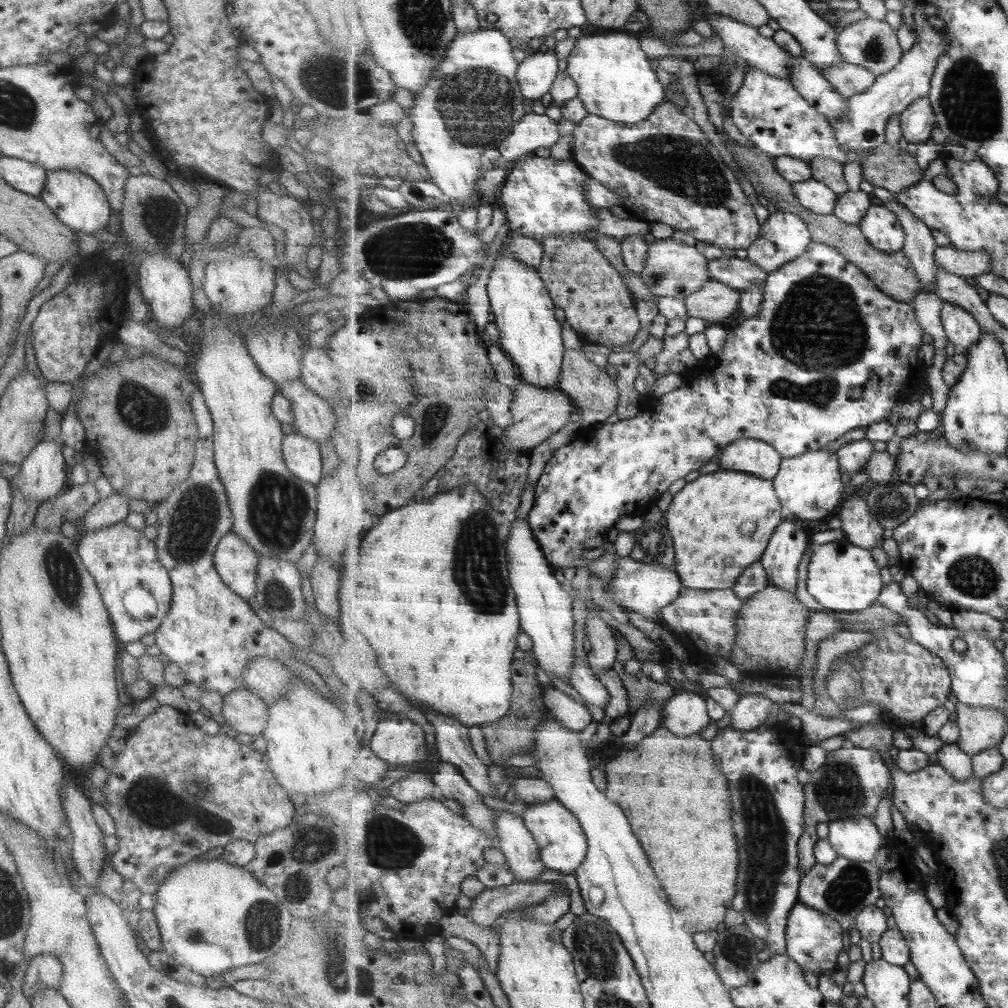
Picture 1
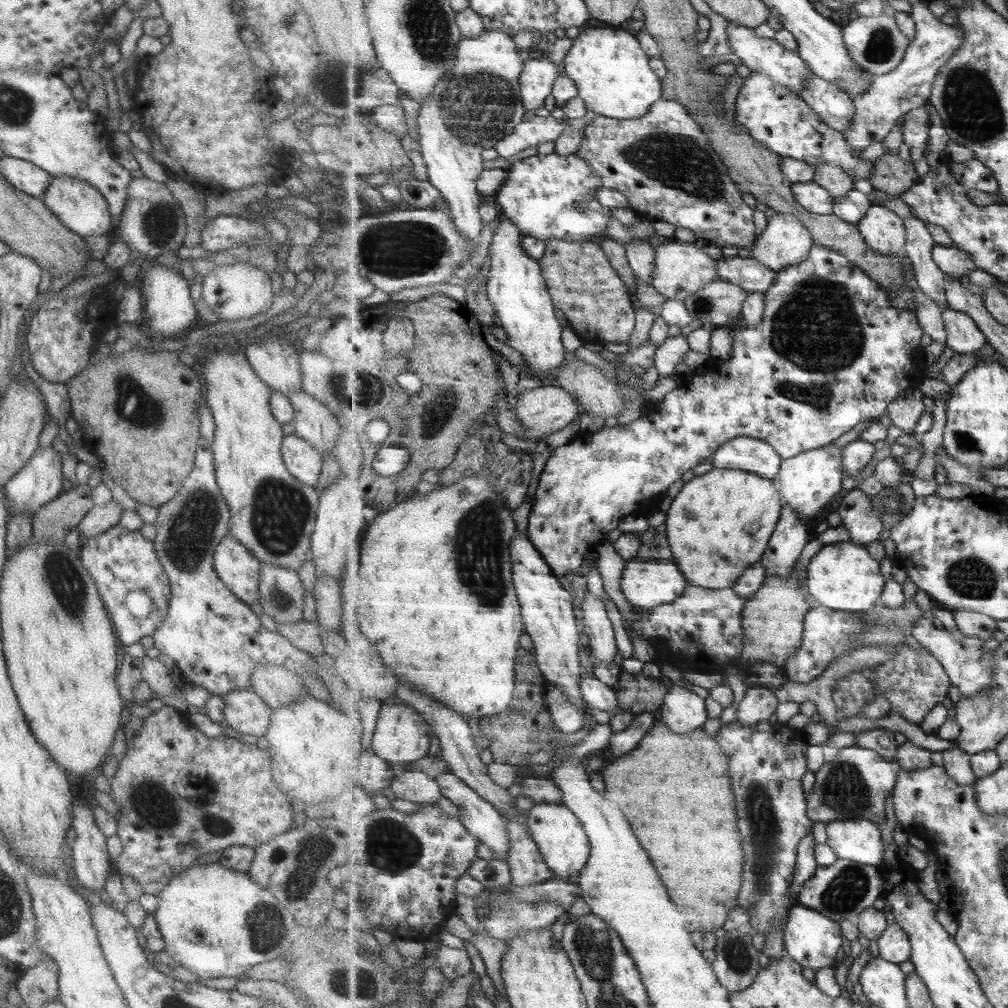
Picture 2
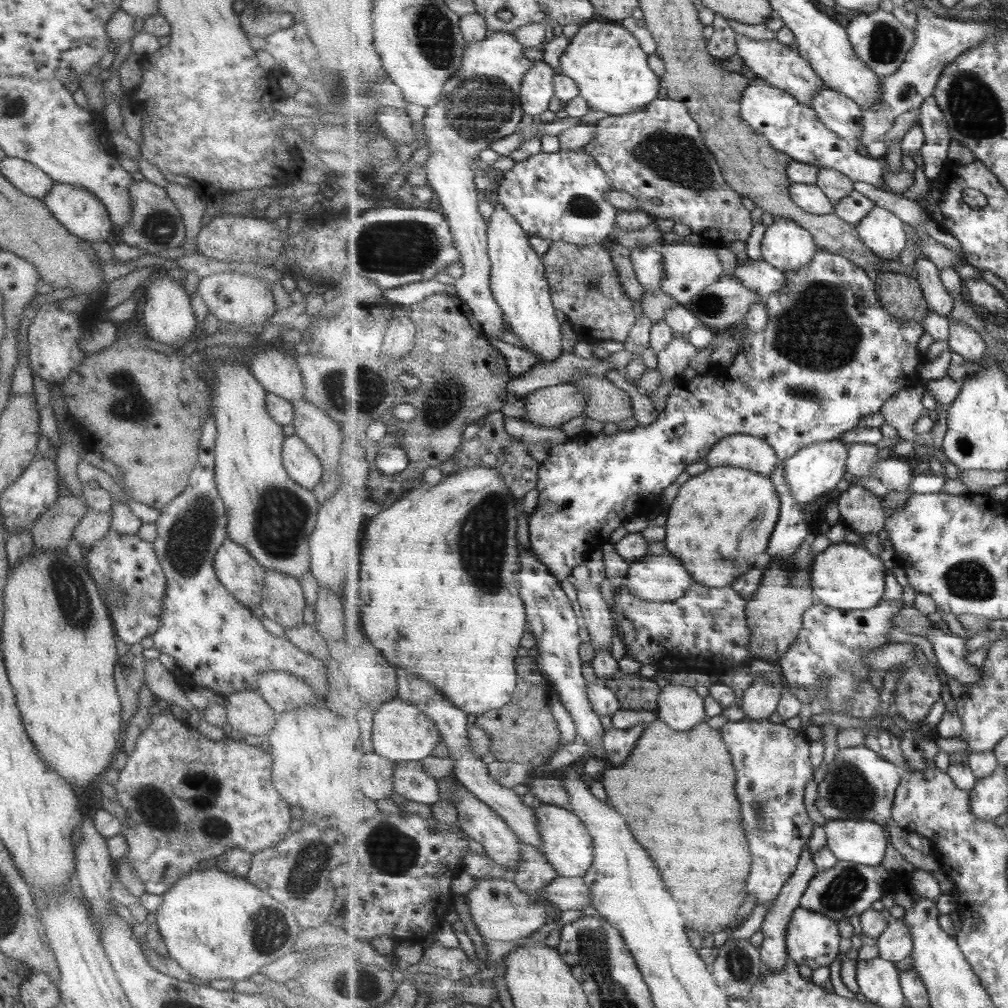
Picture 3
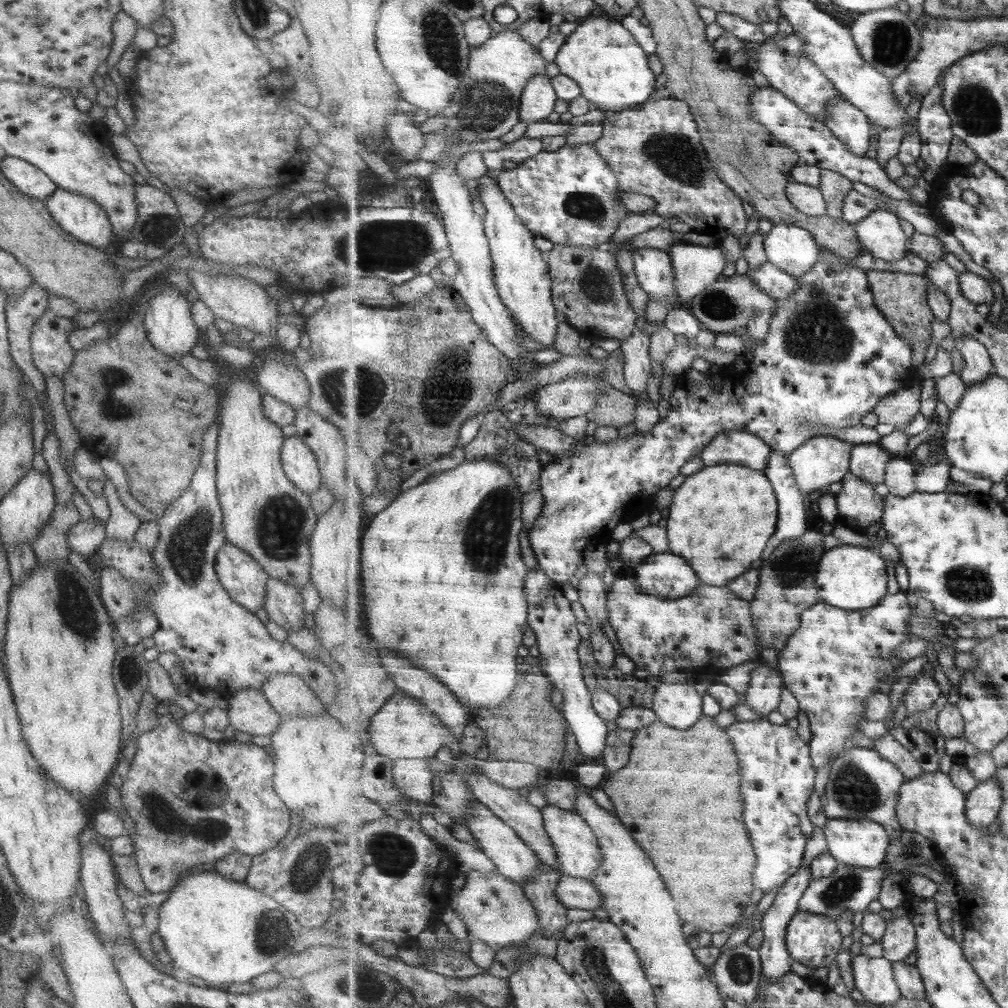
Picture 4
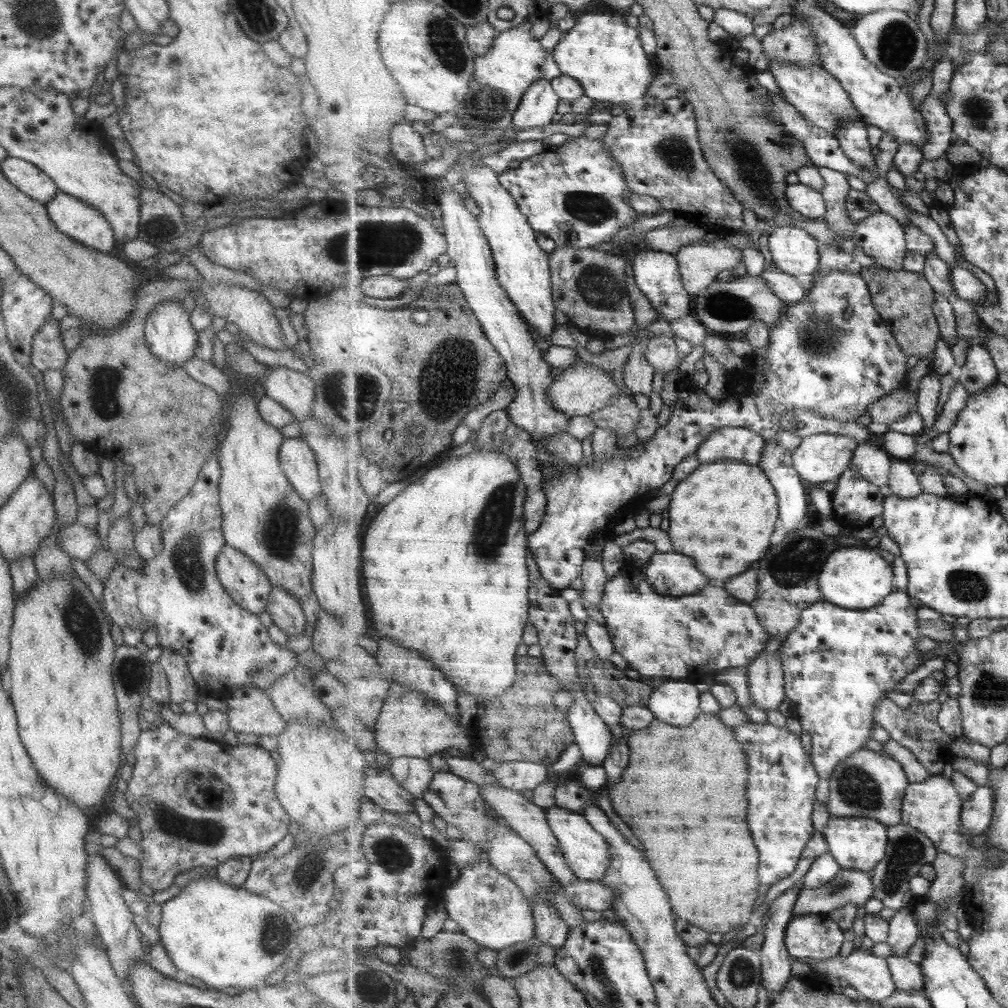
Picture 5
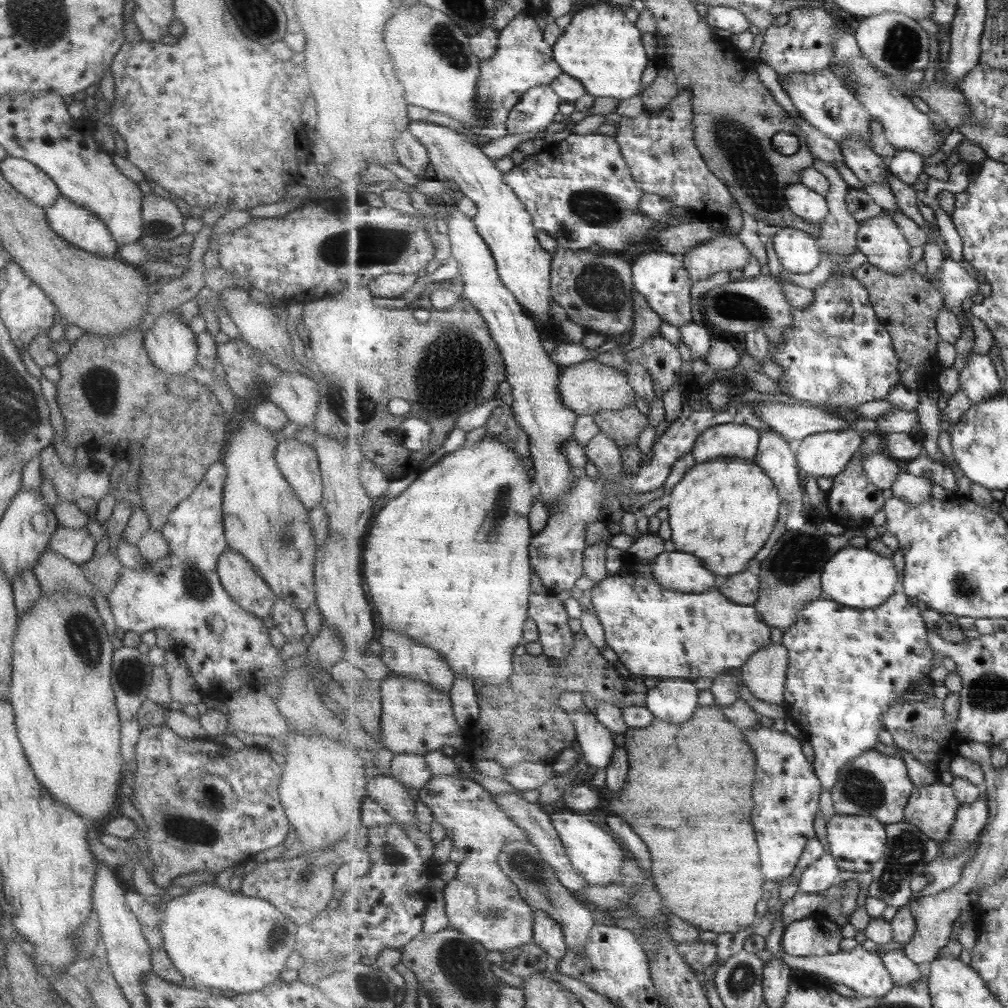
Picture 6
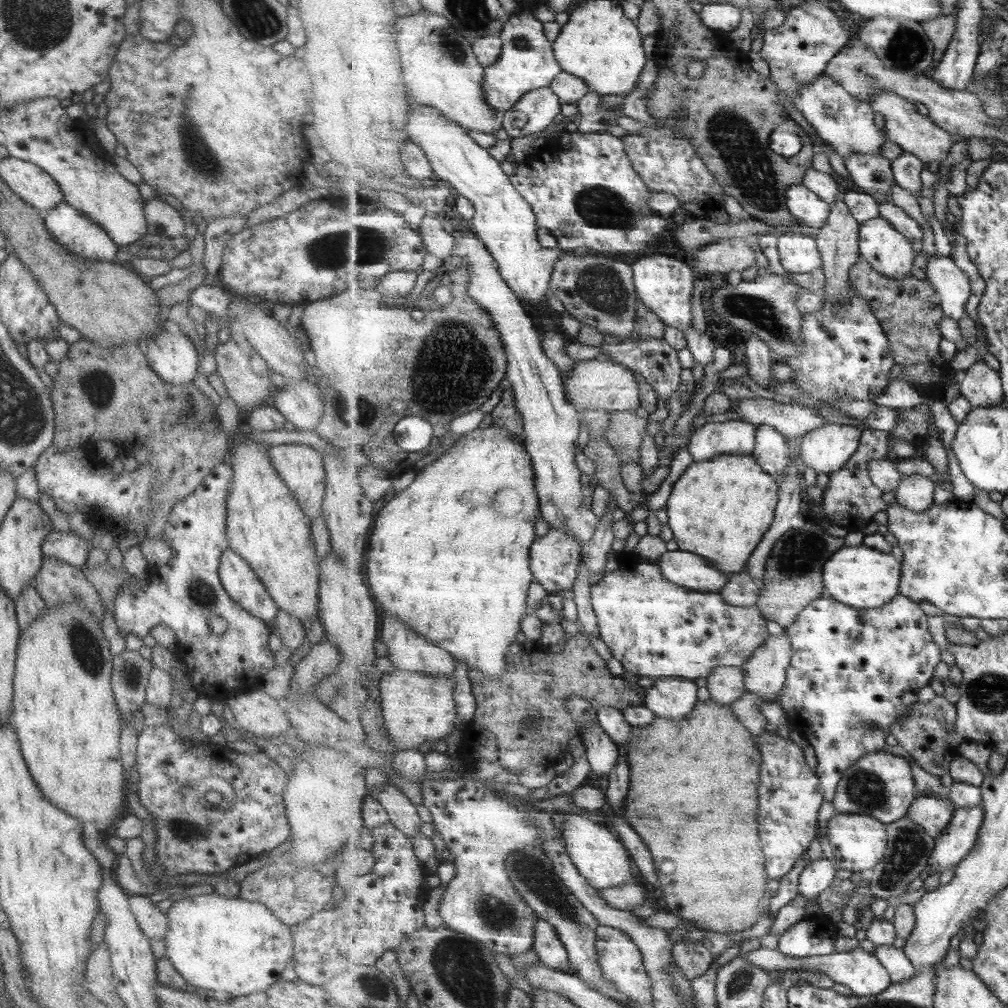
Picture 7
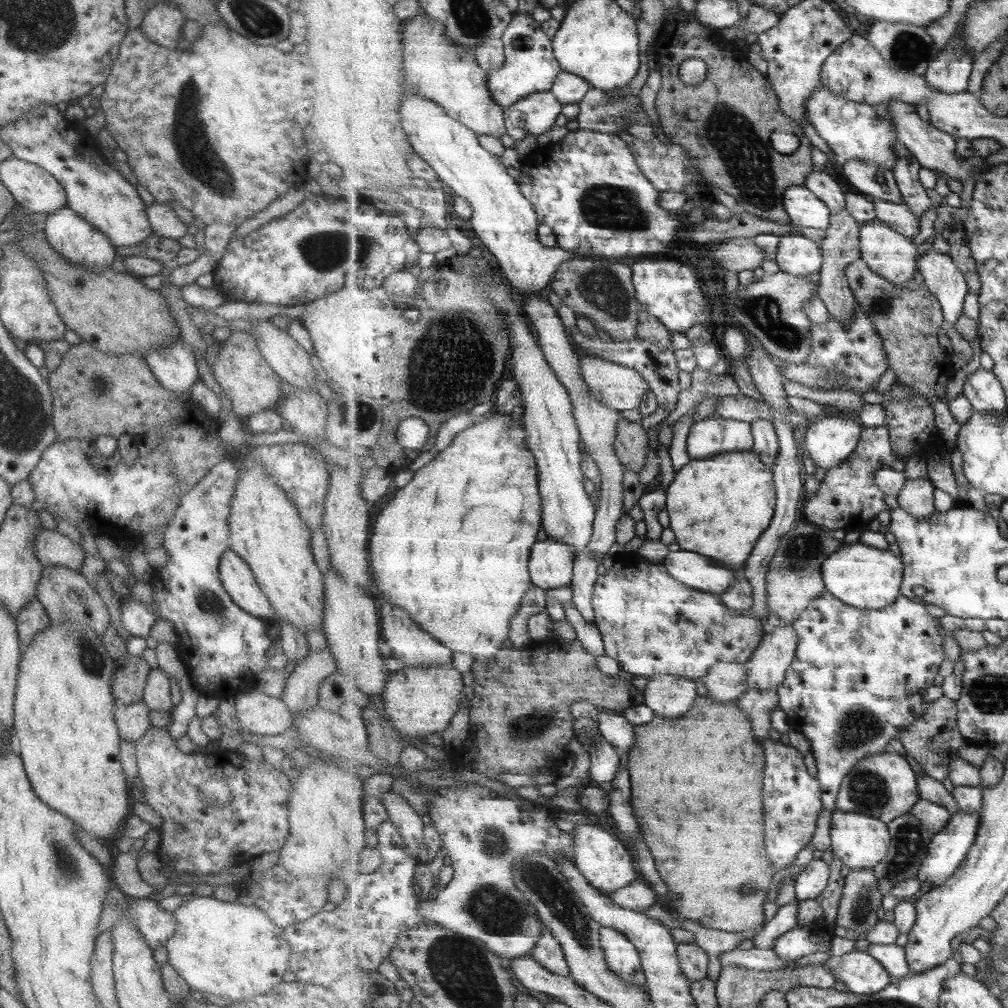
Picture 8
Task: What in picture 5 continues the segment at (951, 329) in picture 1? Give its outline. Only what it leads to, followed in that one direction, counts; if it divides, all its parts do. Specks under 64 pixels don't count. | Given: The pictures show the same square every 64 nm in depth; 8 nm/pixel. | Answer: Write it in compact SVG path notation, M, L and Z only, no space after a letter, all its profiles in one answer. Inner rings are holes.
M978 343L969 350L965 367L958 370L957 375L970 395L995 386L999 380L999 370L992 354Z

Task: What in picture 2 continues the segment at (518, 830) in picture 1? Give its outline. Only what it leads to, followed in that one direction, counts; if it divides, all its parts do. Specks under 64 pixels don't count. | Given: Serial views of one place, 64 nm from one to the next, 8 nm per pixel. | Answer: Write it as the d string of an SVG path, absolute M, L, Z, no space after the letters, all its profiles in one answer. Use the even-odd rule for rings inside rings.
M506 820L511 835L511 850L507 863L512 872L512 885L531 886L547 882L556 876L546 863L539 845L522 824Z

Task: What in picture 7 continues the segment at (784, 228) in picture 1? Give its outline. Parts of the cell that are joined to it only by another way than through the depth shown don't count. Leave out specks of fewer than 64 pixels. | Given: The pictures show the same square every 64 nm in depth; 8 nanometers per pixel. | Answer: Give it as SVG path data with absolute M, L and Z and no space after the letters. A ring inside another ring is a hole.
M787 231L778 235L777 249L780 264L791 274L809 274L823 266L816 236Z

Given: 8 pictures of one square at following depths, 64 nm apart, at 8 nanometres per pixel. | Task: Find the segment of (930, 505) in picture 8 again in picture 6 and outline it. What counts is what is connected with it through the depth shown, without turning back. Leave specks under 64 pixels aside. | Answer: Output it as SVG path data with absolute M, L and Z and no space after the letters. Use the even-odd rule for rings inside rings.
M901 463L899 476L891 488L893 495L911 504L923 504L930 500L934 484L925 477L907 473L903 467L904 463Z

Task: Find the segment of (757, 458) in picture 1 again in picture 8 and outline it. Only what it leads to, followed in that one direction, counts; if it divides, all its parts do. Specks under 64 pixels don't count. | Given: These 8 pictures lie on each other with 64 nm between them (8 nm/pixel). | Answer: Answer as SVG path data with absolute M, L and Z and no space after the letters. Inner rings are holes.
M717 416L695 421L687 448L692 460L710 459L721 453L751 451L754 448L752 424Z

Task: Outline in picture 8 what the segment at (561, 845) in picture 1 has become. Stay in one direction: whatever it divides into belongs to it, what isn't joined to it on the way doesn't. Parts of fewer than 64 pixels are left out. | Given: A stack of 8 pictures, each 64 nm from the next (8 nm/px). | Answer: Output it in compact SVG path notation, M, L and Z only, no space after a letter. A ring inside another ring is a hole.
M587 823L578 825L574 833L575 865L595 888L609 895L638 880L635 858L619 838L597 825Z

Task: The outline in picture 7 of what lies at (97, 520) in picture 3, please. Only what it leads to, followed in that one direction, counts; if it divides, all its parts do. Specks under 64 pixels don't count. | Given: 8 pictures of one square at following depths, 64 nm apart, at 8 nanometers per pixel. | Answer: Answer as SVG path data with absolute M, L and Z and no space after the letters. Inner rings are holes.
M74 532L47 533L41 542L41 555L47 559L59 559L75 568L82 568L87 560L87 543Z

